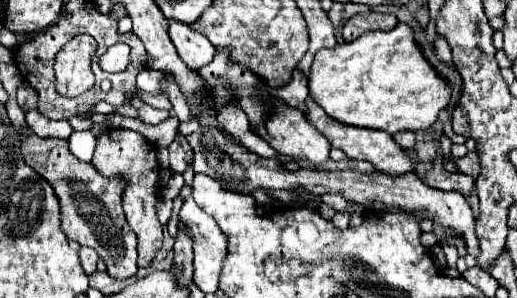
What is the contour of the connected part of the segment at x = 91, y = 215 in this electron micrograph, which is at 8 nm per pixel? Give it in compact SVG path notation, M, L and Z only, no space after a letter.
M34 132L22 134L22 156L30 168L34 168L44 180L50 182L62 212L62 232L80 242L82 246L90 246L98 252L98 256L106 262L108 274L122 280L136 274L136 236L132 228L126 224L120 198L126 190L124 176L102 176L92 164L80 162L68 148L68 140L62 138L40 138Z

